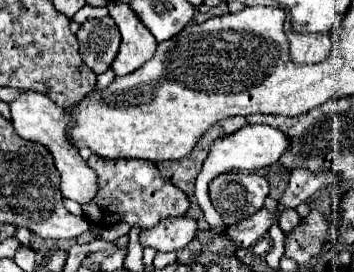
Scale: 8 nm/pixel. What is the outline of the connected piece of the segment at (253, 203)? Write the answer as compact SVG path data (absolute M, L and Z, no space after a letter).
M219 174L209 184L209 198L227 226L261 210L267 194L269 184L257 174Z

